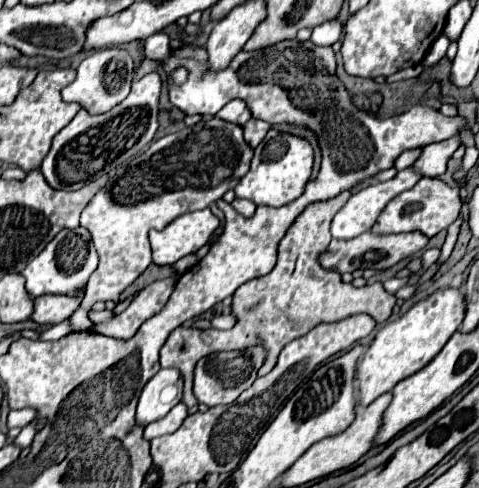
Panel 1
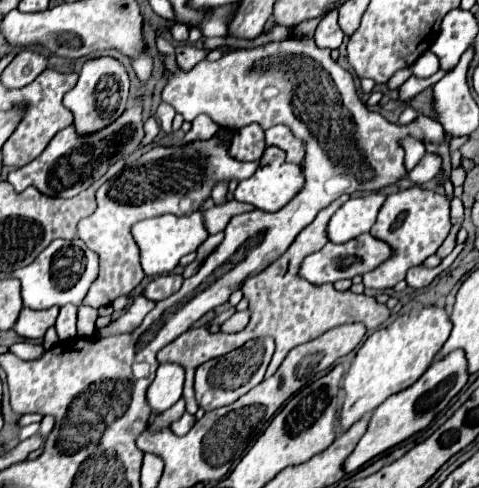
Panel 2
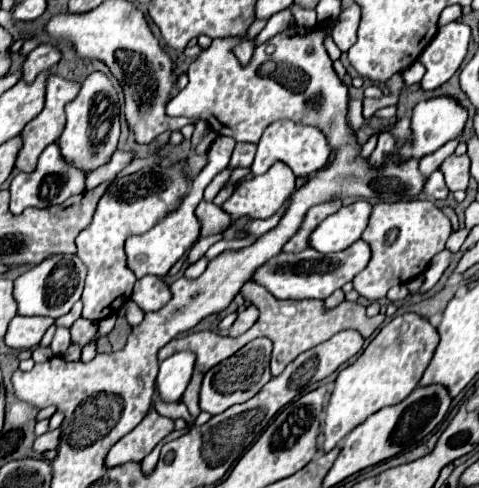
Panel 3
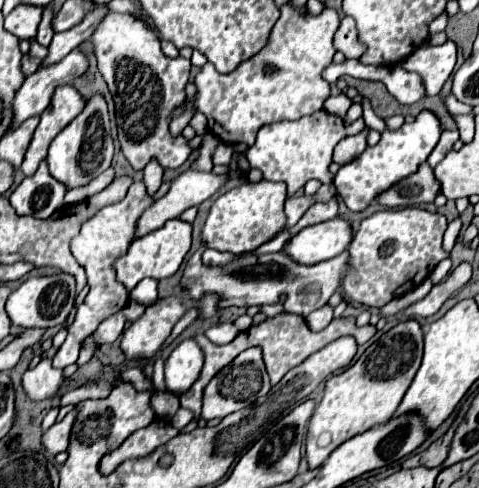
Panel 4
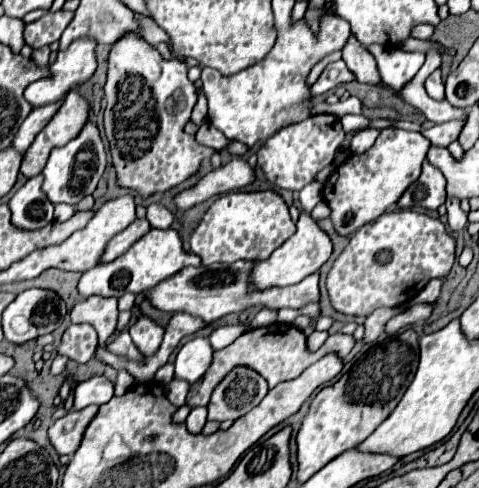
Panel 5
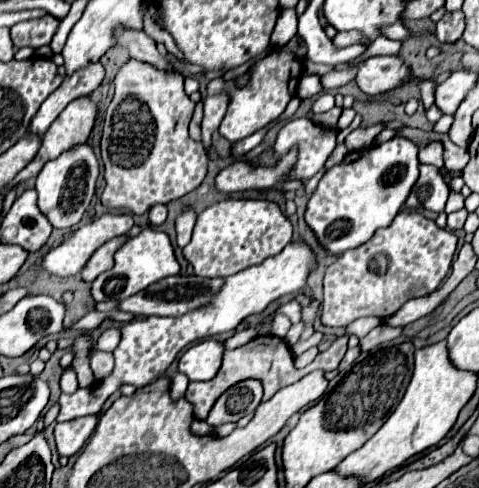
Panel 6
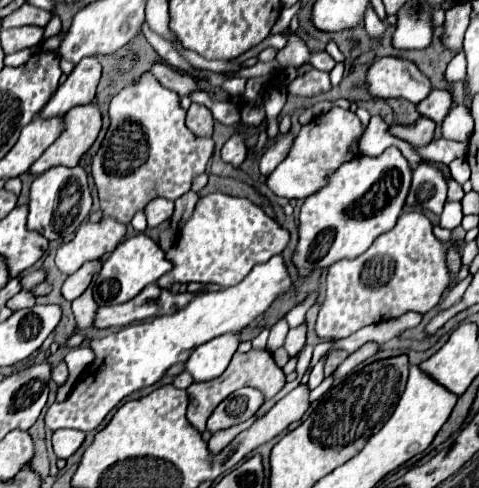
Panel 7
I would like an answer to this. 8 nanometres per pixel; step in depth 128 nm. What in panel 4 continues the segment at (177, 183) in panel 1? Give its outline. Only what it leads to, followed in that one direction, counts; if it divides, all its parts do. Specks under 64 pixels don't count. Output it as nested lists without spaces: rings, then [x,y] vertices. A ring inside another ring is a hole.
[[[320,110],[312,116],[304,116],[296,122],[282,120],[274,124],[266,124],[260,128],[252,148],[248,148],[246,156],[252,168],[260,170],[266,180],[282,180],[288,184],[288,198],[294,196],[308,180],[316,178],[324,184],[330,182],[330,158],[334,146],[344,138],[360,132],[365,123],[362,117],[356,120],[352,126],[344,126],[342,118],[328,114],[326,110]],[[136,180],[128,194],[120,200],[120,202],[114,202],[110,206],[104,206],[102,210],[98,210],[80,230],[80,234],[70,242],[70,250],[74,254],[74,258],[78,260],[78,264],[84,266],[86,270],[86,276],[88,276],[88,286],[90,286],[90,292],[86,295],[84,301],[78,310],[76,310],[76,316],[74,316],[74,322],[72,326],[68,328],[68,338],[66,342],[58,348],[56,356],[54,356],[54,366],[56,368],[66,368],[70,364],[76,364],[78,360],[78,352],[80,352],[80,346],[84,342],[86,336],[90,336],[98,324],[102,320],[106,320],[108,316],[116,314],[118,310],[122,310],[130,298],[130,292],[126,290],[124,284],[120,284],[116,280],[116,270],[114,270],[114,264],[116,260],[128,250],[128,246],[132,244],[134,240],[134,234],[136,234],[136,226],[138,226],[138,220],[142,216],[142,212],[146,208],[150,208],[154,204],[154,198],[148,194],[146,190],[146,184],[144,180]]]

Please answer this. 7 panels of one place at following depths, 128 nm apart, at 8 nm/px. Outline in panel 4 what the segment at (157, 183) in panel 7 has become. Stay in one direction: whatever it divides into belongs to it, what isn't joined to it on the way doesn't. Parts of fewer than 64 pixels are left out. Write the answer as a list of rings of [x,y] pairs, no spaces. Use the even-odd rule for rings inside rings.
[[[108,12],[96,26],[92,44],[100,72],[116,102],[118,140],[128,162],[134,170],[142,170],[150,158],[158,158],[164,168],[178,168],[193,148],[184,136],[172,138],[168,124],[172,108],[186,100],[190,60],[182,56],[168,58],[160,50],[158,36],[132,14]],[[220,141],[212,155],[214,165],[229,165],[233,153],[231,144]]]

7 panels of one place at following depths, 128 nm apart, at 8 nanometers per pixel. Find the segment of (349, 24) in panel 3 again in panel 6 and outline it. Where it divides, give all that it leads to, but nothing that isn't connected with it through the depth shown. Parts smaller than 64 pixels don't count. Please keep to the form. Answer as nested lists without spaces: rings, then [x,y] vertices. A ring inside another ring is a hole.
[[[372,56],[358,64],[346,62],[334,66],[336,70],[356,68],[356,82],[358,88],[370,96],[382,94],[396,86],[402,86],[408,78],[408,64],[398,56]]]

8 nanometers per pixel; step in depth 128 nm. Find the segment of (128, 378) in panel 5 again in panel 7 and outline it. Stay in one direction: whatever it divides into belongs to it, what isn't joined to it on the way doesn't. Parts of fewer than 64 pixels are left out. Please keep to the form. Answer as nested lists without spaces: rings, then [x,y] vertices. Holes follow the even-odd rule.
[[[64,428],[64,430],[56,430],[52,436],[52,444],[54,444],[54,454],[58,458],[70,458],[80,444],[84,442],[86,434],[74,428]]]

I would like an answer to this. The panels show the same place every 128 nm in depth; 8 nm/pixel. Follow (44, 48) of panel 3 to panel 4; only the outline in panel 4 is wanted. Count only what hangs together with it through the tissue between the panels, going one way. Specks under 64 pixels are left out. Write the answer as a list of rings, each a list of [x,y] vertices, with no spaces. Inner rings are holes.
[[[98,6],[74,28],[66,30],[66,32],[58,32],[54,34],[54,40],[48,46],[48,56],[42,60],[40,66],[48,66],[48,64],[56,64],[58,60],[62,60],[70,50],[74,50],[76,46],[80,46],[84,40],[88,40],[92,36],[92,28],[96,28],[96,24],[108,14],[106,6]]]

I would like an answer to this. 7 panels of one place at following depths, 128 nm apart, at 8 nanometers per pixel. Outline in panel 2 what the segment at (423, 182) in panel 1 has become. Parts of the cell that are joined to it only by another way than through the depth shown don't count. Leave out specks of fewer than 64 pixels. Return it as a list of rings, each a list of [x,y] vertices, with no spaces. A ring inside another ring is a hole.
[[[412,186],[400,192],[394,192],[386,198],[384,206],[378,212],[378,220],[372,226],[370,234],[386,240],[394,248],[392,260],[386,260],[380,268],[364,274],[366,288],[392,288],[400,280],[404,280],[406,270],[422,264],[430,254],[438,250],[438,246],[446,240],[450,232],[450,198],[446,194],[436,194],[434,190],[426,190],[422,186]]]

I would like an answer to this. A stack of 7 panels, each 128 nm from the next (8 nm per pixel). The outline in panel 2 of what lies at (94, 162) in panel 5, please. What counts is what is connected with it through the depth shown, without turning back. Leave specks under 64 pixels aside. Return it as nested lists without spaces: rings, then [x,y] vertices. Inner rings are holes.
[[[100,56],[84,62],[76,86],[72,88],[72,92],[66,92],[64,96],[64,106],[72,110],[74,126],[78,132],[96,132],[104,128],[104,124],[116,120],[120,112],[124,112],[128,90],[130,90],[130,78],[126,66],[112,56]]]

